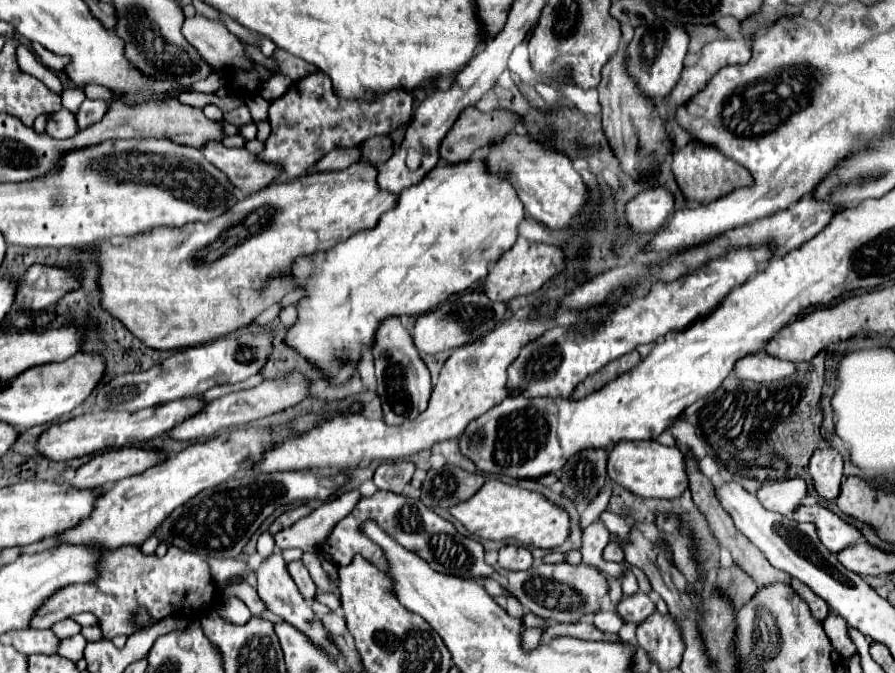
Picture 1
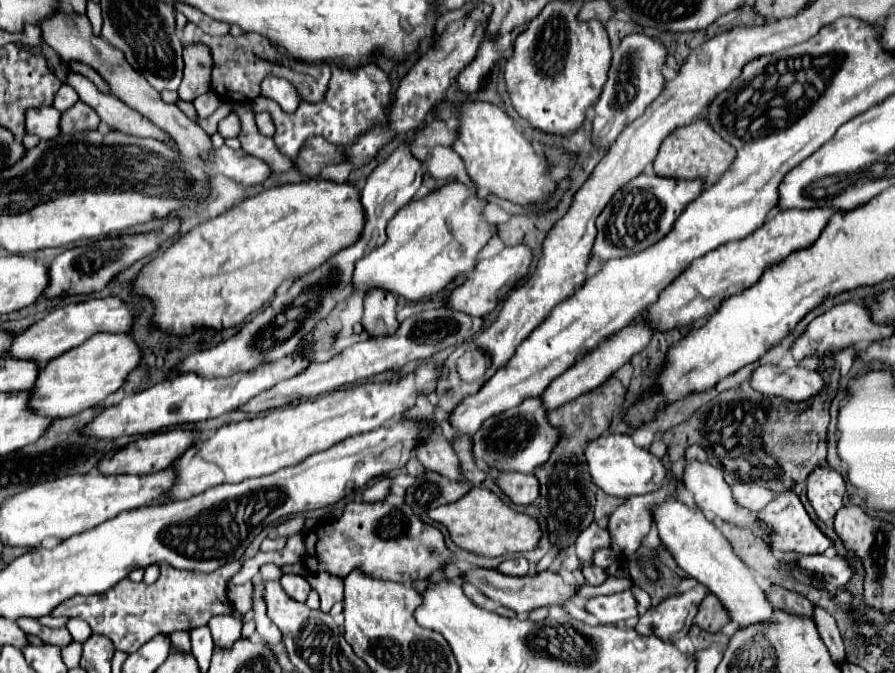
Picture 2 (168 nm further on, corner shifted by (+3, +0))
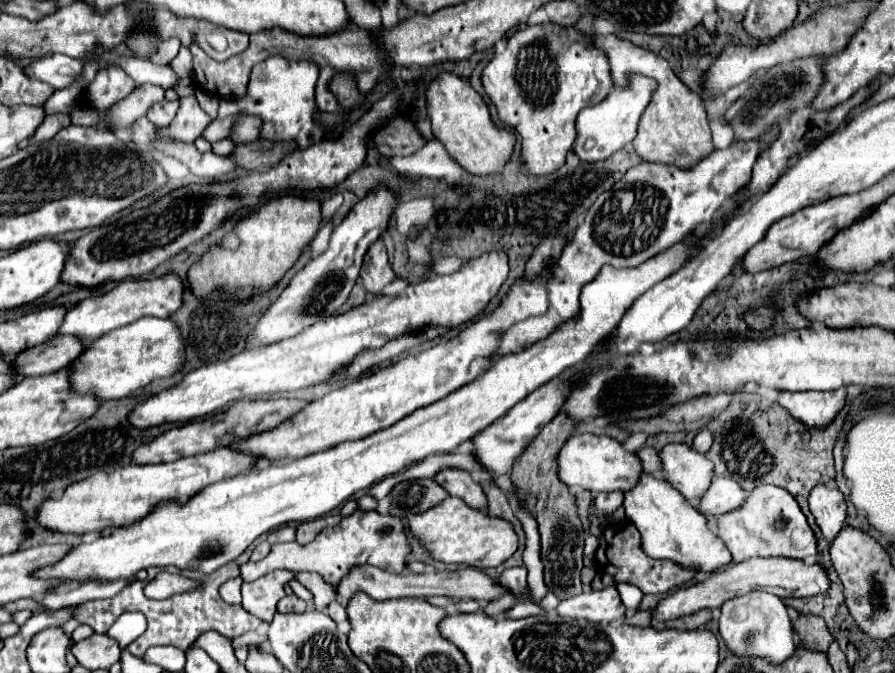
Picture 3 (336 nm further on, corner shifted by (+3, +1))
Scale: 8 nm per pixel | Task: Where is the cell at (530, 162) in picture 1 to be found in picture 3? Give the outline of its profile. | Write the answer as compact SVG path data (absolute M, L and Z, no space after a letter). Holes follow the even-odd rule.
M440 72L426 88L426 110L428 120L432 122L434 138L438 138L446 146L448 154L466 172L490 174L504 168L514 150L514 136L508 130L498 130L492 124L488 106L484 104L482 96L460 76L452 72Z

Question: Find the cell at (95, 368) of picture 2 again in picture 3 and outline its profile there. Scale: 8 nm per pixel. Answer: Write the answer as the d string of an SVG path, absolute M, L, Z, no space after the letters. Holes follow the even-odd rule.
M140 318L134 324L116 328L98 340L72 364L72 382L78 392L96 392L104 400L126 398L160 378L172 378L186 364L186 344L176 324L166 318Z

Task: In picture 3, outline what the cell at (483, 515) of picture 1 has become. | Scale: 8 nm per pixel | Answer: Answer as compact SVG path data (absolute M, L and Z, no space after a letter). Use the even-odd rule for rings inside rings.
M448 496L424 514L408 518L408 528L430 556L444 564L466 564L474 568L492 568L506 562L518 548L518 536L510 522L502 518L492 518L480 510L468 508L460 498Z

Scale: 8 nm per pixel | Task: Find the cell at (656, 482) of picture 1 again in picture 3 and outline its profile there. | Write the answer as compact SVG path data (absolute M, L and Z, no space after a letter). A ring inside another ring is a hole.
M574 434L570 436L556 456L558 476L570 488L584 488L590 492L612 492L612 490L630 490L636 486L642 464L636 454L626 452L616 440L608 436L594 434Z

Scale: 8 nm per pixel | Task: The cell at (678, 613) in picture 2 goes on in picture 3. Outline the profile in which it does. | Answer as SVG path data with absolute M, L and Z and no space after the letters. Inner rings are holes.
M750 558L740 564L732 564L720 572L714 572L704 582L698 582L690 588L682 588L678 592L674 592L672 596L666 596L664 600L660 600L658 608L654 610L652 620L658 624L664 624L666 620L688 616L702 608L710 608L710 610L720 608L726 600L744 596L752 590L764 590L778 598L788 598L788 596L806 598L806 596L816 596L816 594L826 592L828 576L826 576L824 568L818 566L816 562L802 562L802 560L788 560L788 558Z

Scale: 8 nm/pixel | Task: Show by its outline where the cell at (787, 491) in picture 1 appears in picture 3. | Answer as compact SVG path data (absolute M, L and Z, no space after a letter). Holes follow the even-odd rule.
M712 478L708 492L698 500L696 510L702 514L726 514L736 510L746 498L746 492L738 482L730 478Z

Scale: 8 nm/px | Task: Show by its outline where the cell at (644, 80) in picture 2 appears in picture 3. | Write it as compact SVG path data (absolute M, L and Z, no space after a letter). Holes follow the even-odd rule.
M636 74L636 76L630 76L630 82L626 88L614 86L610 90L610 96L604 102L580 110L580 114L576 118L574 154L584 162L598 162L598 160L606 160L614 152L626 148L636 136L638 120L640 120L644 108L648 106L654 88L656 88L656 82L652 78Z

